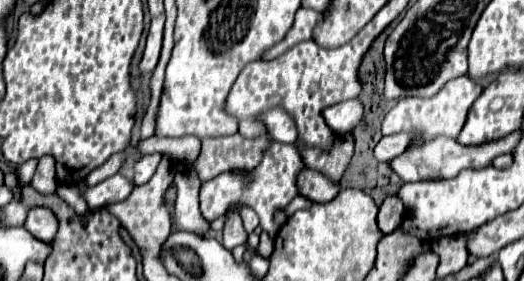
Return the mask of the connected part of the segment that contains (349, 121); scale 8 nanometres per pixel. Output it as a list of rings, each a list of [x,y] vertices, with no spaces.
[[[349,99],[327,107],[323,111],[323,119],[327,121],[327,125],[331,125],[331,129],[337,129],[337,135],[349,133],[361,119],[361,103],[357,99]]]

